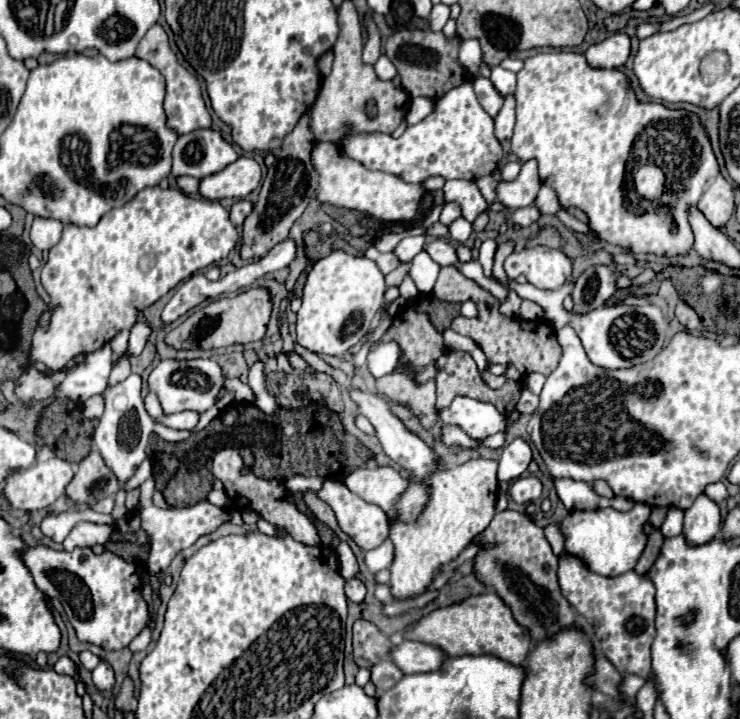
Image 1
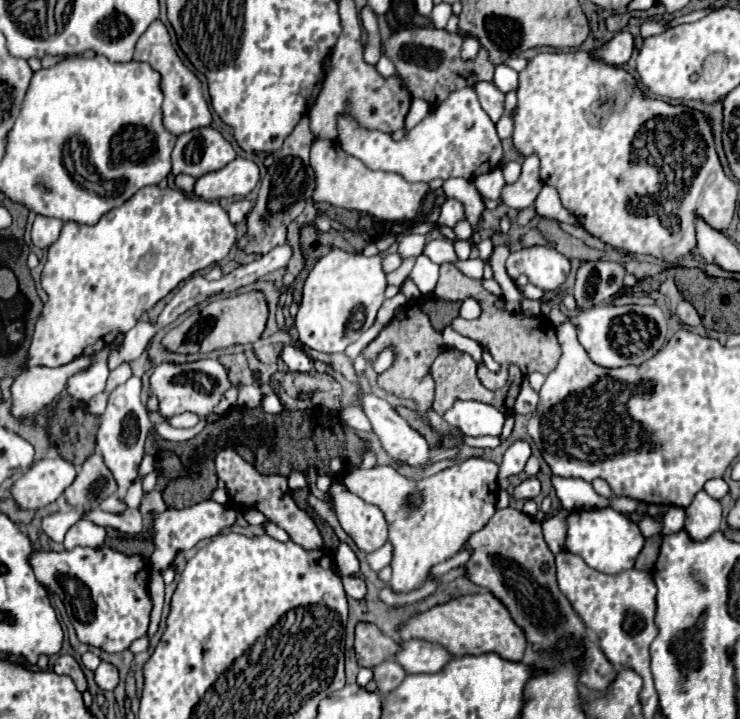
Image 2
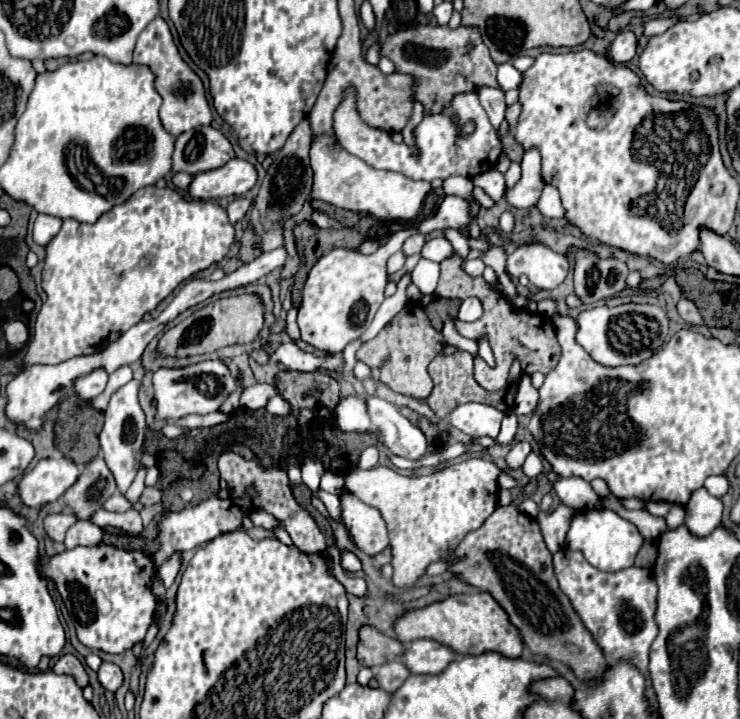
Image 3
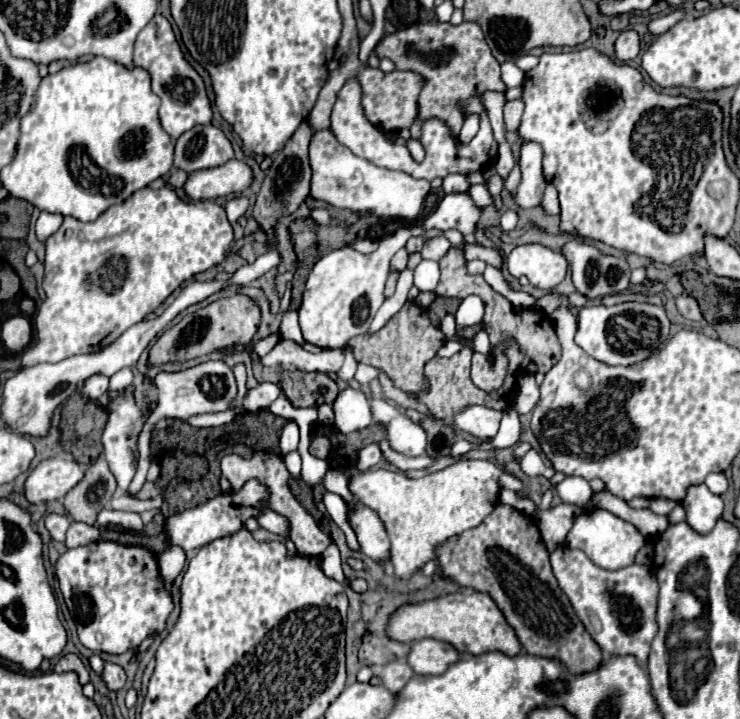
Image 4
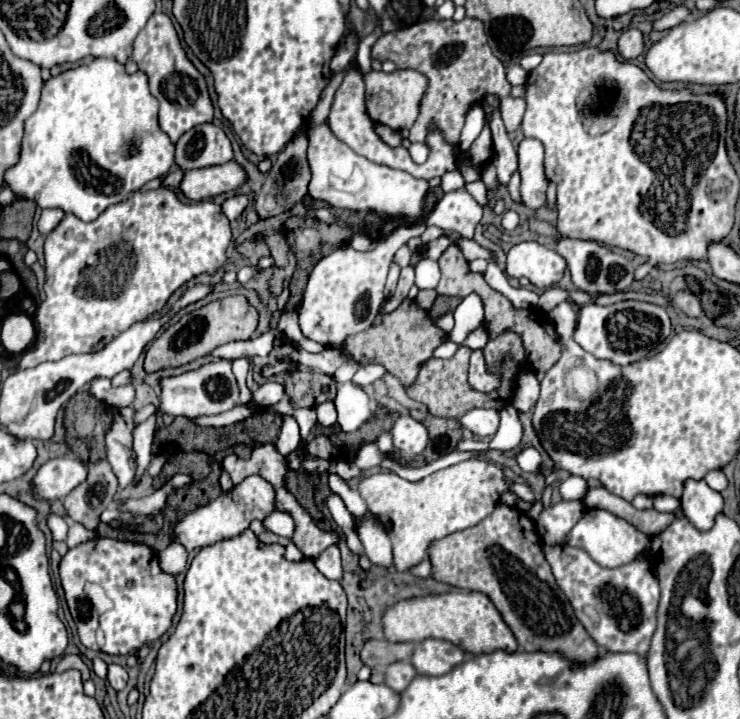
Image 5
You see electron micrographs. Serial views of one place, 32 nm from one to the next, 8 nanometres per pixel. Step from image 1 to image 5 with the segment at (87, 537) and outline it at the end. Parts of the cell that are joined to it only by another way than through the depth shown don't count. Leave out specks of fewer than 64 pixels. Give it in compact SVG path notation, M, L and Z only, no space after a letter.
M70 524L68 534L67 534L67 546L68 548L73 548L82 542L86 542L88 538L97 538L97 530L90 531L84 530L80 524Z

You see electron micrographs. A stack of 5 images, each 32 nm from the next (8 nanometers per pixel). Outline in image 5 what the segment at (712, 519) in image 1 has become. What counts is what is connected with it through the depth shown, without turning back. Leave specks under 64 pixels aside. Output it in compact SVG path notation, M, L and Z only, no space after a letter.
M686 480L682 492L684 516L698 528L712 528L712 516L722 512L722 494L712 490L706 480Z

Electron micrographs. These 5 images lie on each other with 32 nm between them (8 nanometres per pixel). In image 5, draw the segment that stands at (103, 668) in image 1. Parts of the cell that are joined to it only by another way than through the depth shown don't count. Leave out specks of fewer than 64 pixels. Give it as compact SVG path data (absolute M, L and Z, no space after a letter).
M110 664L108 666L108 682L110 682L110 686L114 690L122 690L122 688L126 688L128 672L122 666L118 666L118 664Z

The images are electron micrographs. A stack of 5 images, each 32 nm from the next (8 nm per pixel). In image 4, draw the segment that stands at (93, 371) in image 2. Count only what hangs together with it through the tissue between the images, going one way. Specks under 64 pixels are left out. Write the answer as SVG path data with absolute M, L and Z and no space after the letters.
M96 374L96 376L88 378L88 380L82 384L82 392L84 392L88 398L98 400L100 396L104 396L104 394L108 392L108 378L102 376L102 374Z

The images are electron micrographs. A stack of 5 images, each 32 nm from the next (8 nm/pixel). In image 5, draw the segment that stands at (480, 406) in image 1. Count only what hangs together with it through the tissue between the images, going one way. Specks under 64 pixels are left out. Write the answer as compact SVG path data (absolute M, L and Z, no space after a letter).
M486 408L470 410L462 418L458 418L462 428L466 428L472 434L478 434L478 436L492 436L492 434L496 434L498 420L500 420L498 410L492 410L492 408L488 408L488 410Z

